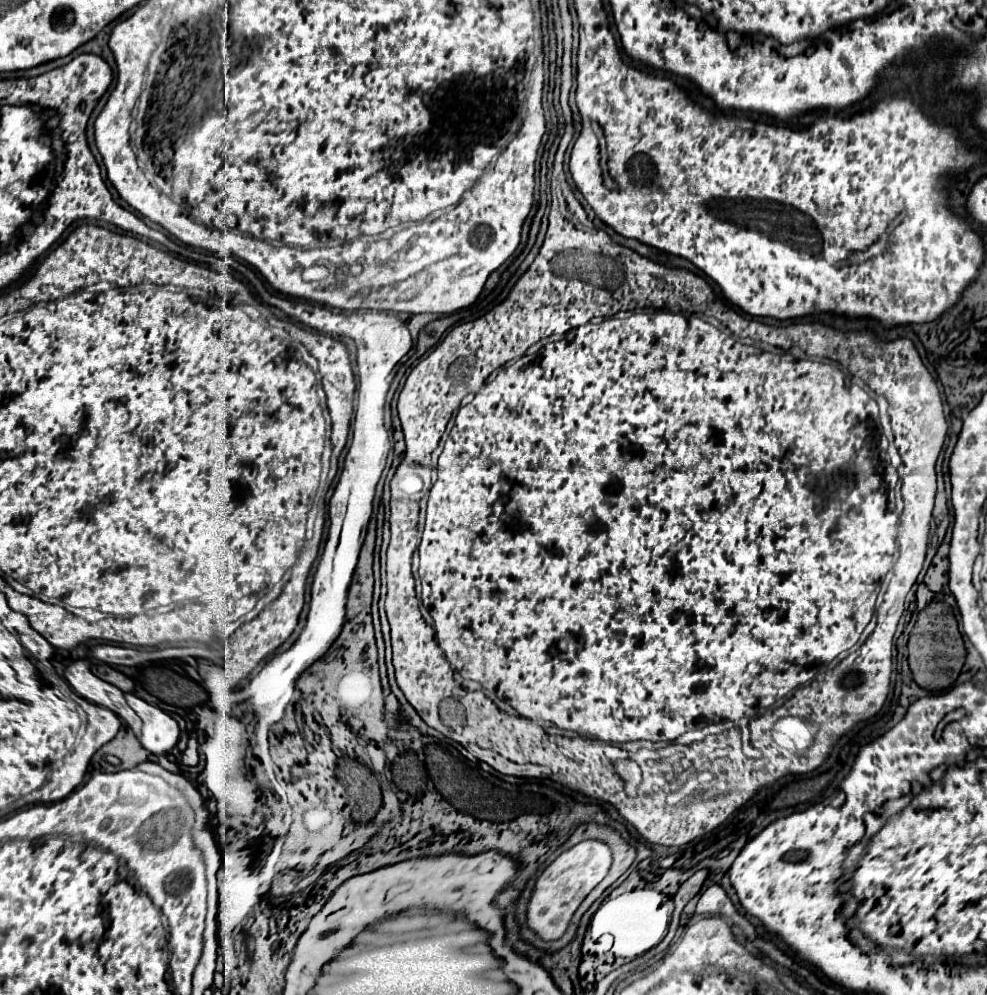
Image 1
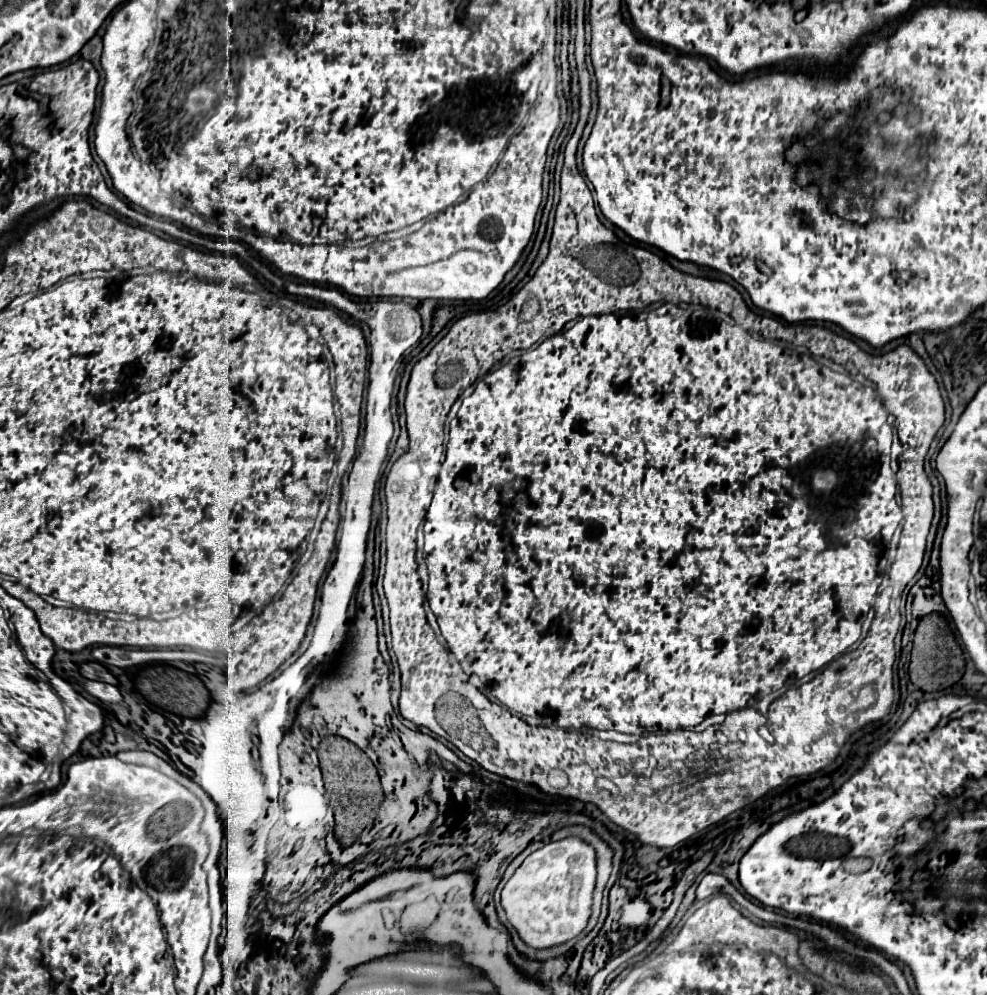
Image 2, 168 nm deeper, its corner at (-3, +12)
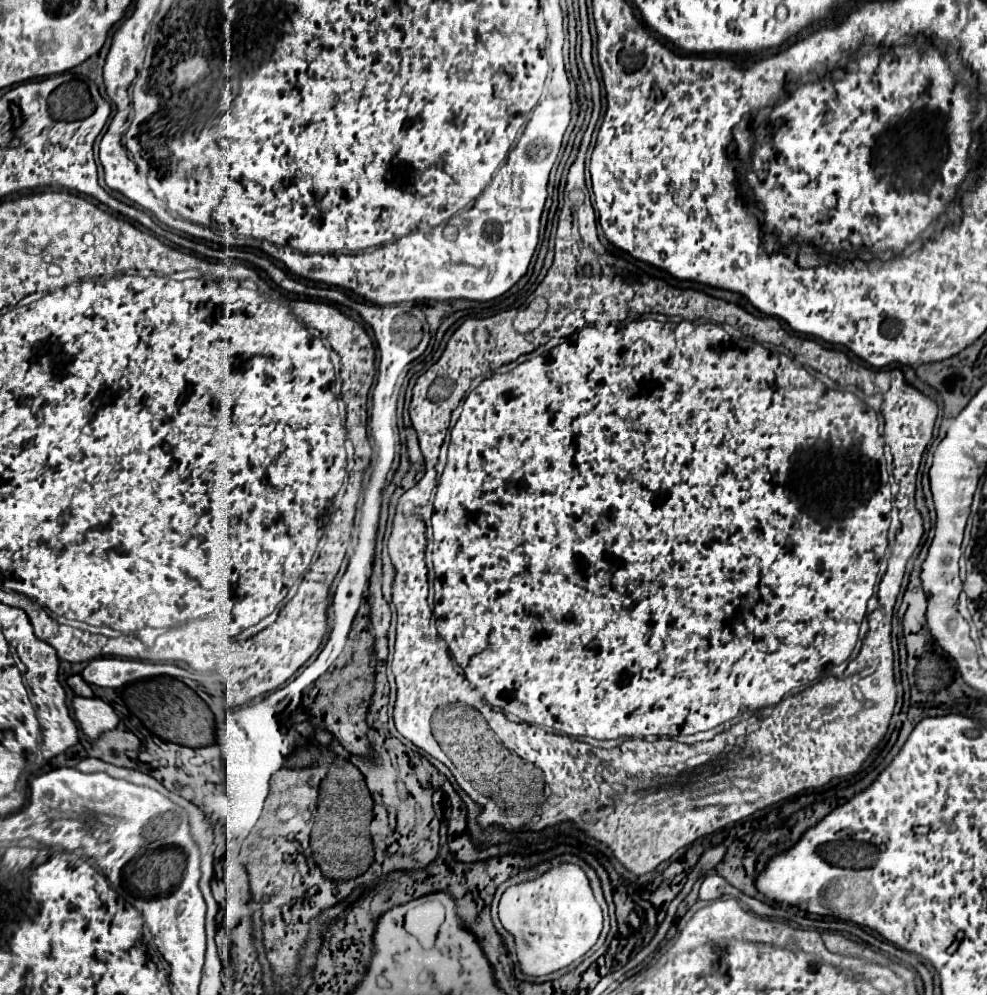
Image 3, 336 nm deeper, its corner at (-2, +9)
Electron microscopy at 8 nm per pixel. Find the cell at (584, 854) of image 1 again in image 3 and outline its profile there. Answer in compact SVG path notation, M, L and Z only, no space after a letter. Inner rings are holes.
M573 862L557 864L535 880L509 886L499 900L499 920L515 936L521 970L529 976L543 976L577 962L597 942L603 928L601 908L587 874Z

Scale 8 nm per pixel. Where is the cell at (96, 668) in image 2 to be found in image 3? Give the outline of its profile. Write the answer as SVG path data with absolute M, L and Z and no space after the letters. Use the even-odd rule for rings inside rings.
M73 674L67 678L67 684L75 690L75 694L81 694L81 696L93 696L93 688L83 680L81 674Z

